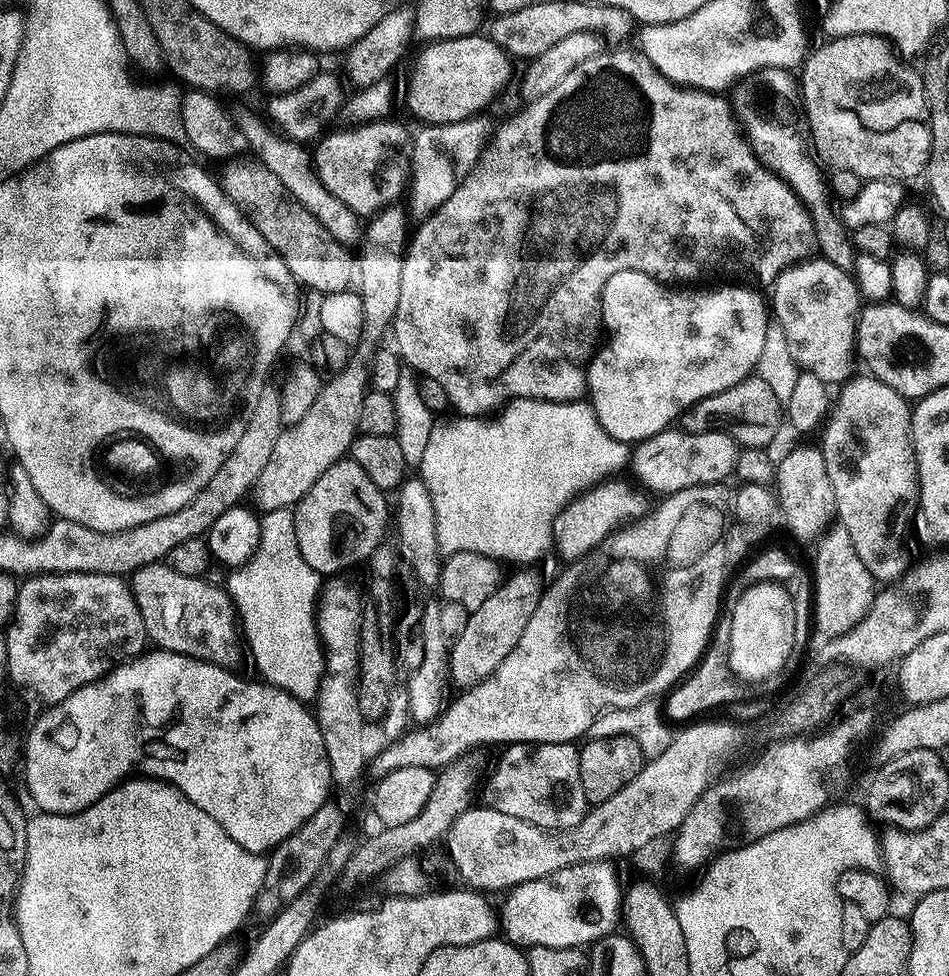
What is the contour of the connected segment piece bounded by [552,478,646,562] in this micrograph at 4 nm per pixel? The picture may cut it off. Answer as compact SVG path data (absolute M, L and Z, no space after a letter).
M609 478L603 484L597 484L596 487L581 493L563 508L558 518L554 518L552 527L554 552L557 552L564 562L571 562L584 556L592 547L599 547L601 541L620 525L644 515L646 505L639 496L641 493L635 487L632 489L630 485L616 479L620 478Z

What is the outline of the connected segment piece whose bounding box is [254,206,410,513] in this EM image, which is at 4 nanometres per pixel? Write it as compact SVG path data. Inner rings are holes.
M400 206L384 208L367 221L362 232L362 243L358 248L360 251L360 256L358 252L358 291L362 298L362 314L364 315L362 338L360 343L355 345L354 355L349 359L346 367L341 372L329 375L321 383L320 393L314 398L314 404L306 410L306 414L297 424L287 425L281 431L278 442L274 442L270 460L266 462L266 468L262 470L262 474L258 474L254 487L257 504L255 507L261 513L279 508L292 508L308 493L310 486L314 486L314 482L318 482L318 478L322 478L322 474L326 474L330 465L337 464L338 461L349 455L352 442L358 435L356 431L358 410L362 410L362 398L370 384L370 368L366 361L371 357L374 346L379 345L383 341L380 339L386 336L391 329L392 319L396 317L398 310L398 294L402 291L402 266L406 251L406 232L404 236L404 230L407 224L410 224L409 219L406 217L405 209Z

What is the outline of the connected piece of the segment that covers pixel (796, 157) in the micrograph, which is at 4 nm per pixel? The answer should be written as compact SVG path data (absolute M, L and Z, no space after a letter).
M763 68L743 77L731 92L731 113L738 121L753 155L772 175L787 184L789 190L804 205L812 222L812 234L818 252L820 248L819 255L831 264L837 264L839 268L851 269L854 249L849 233L837 209L836 212L832 209L834 200L826 183L826 176L820 173L821 165L814 159L809 141L802 131L802 116L798 111L798 101L802 93L797 77L787 68Z

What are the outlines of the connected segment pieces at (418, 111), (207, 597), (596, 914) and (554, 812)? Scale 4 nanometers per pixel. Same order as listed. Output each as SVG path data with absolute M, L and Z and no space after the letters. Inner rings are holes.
M484 34L429 43L421 50L420 57L412 68L412 77L408 80L408 108L424 124L449 124L479 117L480 111L490 107L495 102L496 95L507 86L508 79L512 76L511 63L513 61L508 53Z
M166 562L142 566L130 577L134 602L142 614L149 641L157 649L193 656L208 664L236 666L242 652L242 632L231 596L204 576L178 574Z
M595 860L585 864L566 866L549 876L534 878L525 884L518 884L507 893L508 901L498 912L502 932L517 946L550 946L551 948L578 948L591 946L603 936L611 936L617 931L616 923L622 920L622 888L616 877L615 863Z
M575 743L509 744L501 752L484 792L487 807L549 830L573 828L582 822L590 805L582 790L580 753Z

